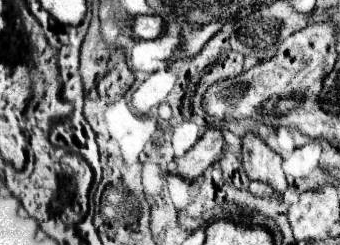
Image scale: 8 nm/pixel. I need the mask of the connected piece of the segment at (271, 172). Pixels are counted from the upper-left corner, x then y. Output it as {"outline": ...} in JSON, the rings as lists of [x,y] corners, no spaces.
{"outline":[[[257,137],[243,139],[243,169],[251,181],[261,181],[273,189],[275,197],[283,197],[289,189],[283,173],[281,157]]]}

